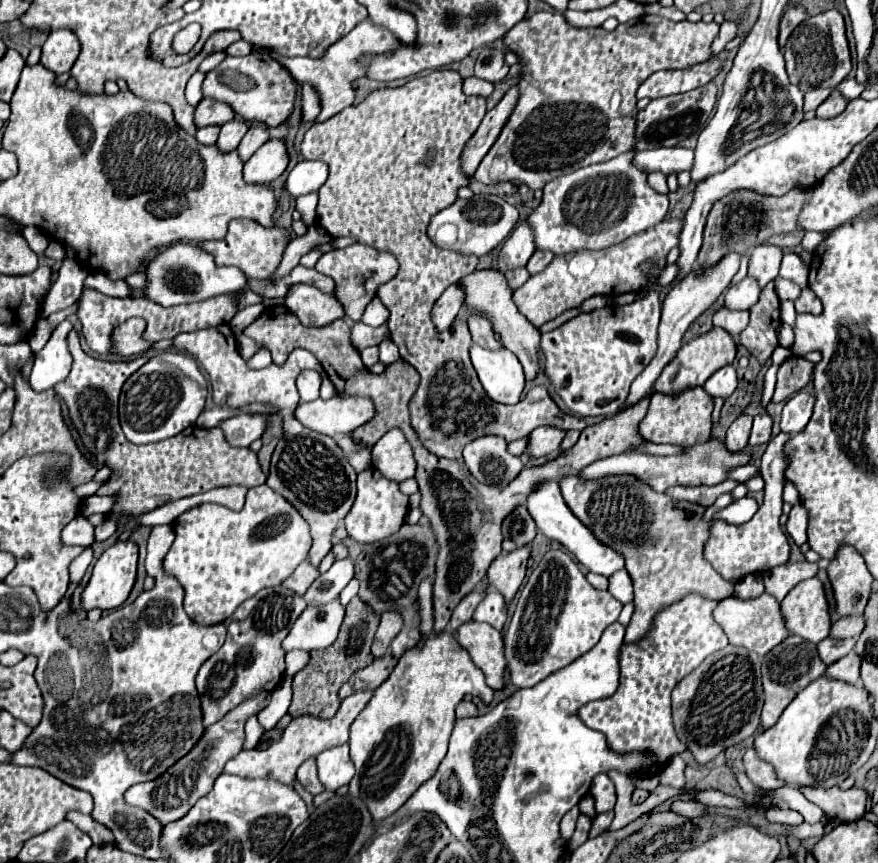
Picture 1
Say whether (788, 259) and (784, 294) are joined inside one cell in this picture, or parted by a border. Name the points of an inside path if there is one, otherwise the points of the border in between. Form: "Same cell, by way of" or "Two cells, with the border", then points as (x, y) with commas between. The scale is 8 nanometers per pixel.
Two cells, with the border (779, 275), (783, 278), (786, 278), (787, 280), (791, 280), (791, 282), (795, 282), (795, 284), (798, 284), (802, 289)

